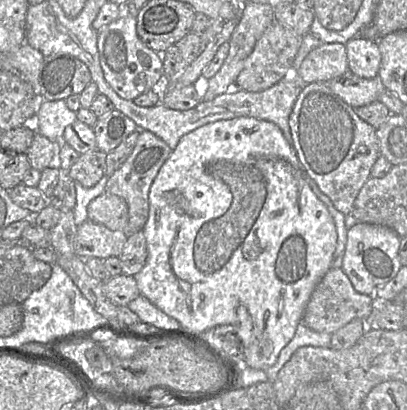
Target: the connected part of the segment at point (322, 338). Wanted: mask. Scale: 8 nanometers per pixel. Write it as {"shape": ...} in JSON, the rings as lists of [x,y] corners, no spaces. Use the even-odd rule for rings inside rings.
{"shape":[[[302,319],[296,328],[292,340],[280,351],[275,364],[264,370],[267,374],[268,381],[273,382],[280,369],[290,359],[292,354],[300,347],[315,346],[329,348],[331,334],[316,332],[306,327]]]}

